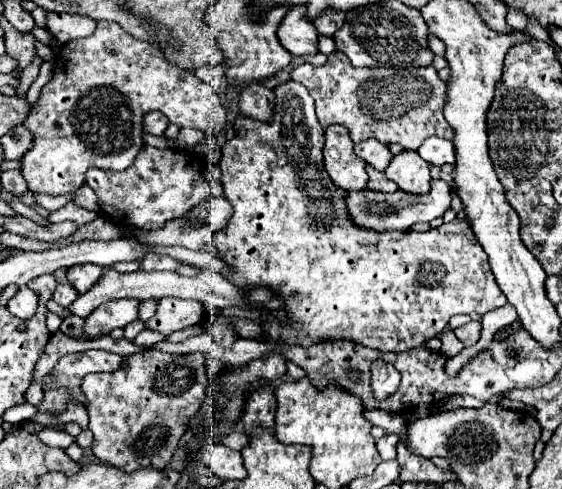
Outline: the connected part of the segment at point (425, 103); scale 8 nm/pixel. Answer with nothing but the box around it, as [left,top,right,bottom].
[292,50,454,150]

